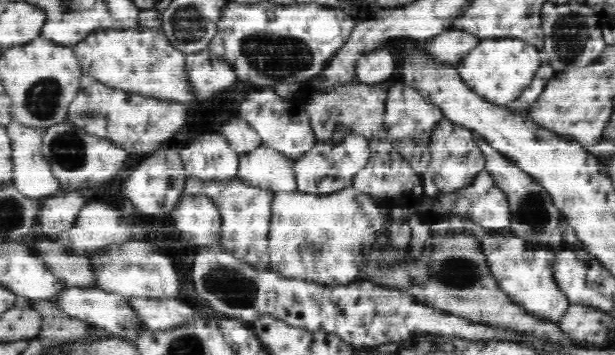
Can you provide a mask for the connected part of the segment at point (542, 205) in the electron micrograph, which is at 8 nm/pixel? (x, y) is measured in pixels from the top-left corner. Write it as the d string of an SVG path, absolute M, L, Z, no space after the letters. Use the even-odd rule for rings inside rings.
M477 135L474 142L483 151L486 160L485 171L489 170L489 174L497 186L505 193L509 200L509 208L511 208L511 230L529 240L529 242L543 242L555 248L565 248L565 244L573 244L573 240L577 240L573 228L561 228L561 218L563 214L559 212L552 201L552 196L529 174L519 167L504 153L501 153L493 147L483 136Z

